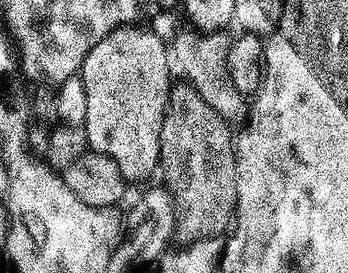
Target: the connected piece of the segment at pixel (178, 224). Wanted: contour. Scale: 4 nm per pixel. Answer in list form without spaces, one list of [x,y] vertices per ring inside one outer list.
[[[178,83],[170,90],[158,137],[157,174],[159,182],[170,195],[173,211],[171,238],[177,246],[213,236],[216,227],[229,224],[237,203],[234,133],[231,126],[189,87]]]

